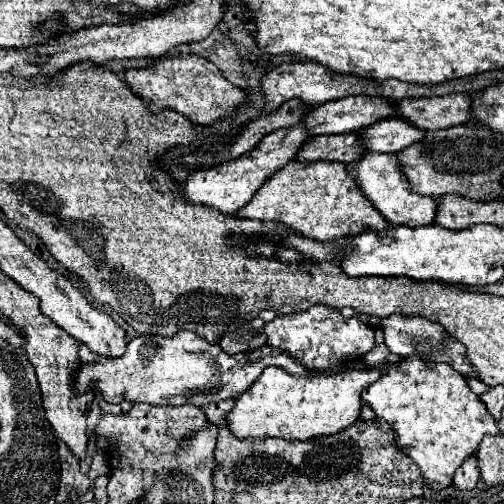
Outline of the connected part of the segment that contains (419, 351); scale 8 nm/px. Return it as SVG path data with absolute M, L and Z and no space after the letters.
M392 314L392 316L386 316L382 318L380 322L380 328L384 330L384 344L388 346L388 350L392 354L398 354L402 358L420 358L424 362L448 362L452 364L454 370L458 370L462 376L468 376L472 366L468 362L462 362L462 364L456 364L456 362L450 362L446 350L448 350L448 336L442 334L440 330L440 324L438 322L430 322L426 318L420 318L420 316L400 316L400 314Z

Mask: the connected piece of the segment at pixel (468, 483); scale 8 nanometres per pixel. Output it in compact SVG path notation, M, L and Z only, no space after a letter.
M470 456L470 460L466 460L458 470L456 470L456 476L454 476L454 488L458 490L474 490L476 484L478 484L478 462L476 462L476 456Z

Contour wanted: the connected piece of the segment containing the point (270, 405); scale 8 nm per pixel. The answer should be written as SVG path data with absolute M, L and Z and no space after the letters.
M362 360L348 364L348 370L346 370L346 372L334 372L332 376L330 376L330 374L324 374L324 372L312 372L312 376L300 376L300 378L296 378L296 376L288 374L288 372L282 370L282 368L270 366L270 368L266 368L266 370L260 374L260 378L258 378L246 392L242 392L242 394L238 396L236 406L232 408L232 412L230 412L228 418L226 418L226 420L228 420L228 428L230 428L230 430L234 432L234 436L238 436L238 438L268 438L268 436L274 436L274 438L286 438L286 440L310 440L310 438L316 438L316 436L338 434L340 430L346 430L346 428L350 428L356 420L360 420L360 410L362 410L362 398L360 398L360 394L362 394L362 390L364 390L368 384L376 382L380 376L382 376L382 372L380 372L376 366L368 366L368 364L362 362Z

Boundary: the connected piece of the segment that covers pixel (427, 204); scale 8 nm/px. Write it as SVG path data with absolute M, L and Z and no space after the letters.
M368 152L358 164L348 164L350 174L356 178L360 190L368 200L374 202L374 206L382 212L382 216L392 222L394 226L426 226L434 224L436 212L438 212L438 200L432 196L420 196L410 190L408 178L404 176L402 168L398 168L398 156L396 154L378 154Z

